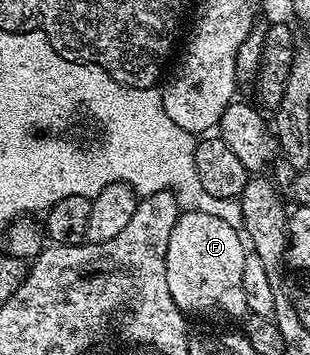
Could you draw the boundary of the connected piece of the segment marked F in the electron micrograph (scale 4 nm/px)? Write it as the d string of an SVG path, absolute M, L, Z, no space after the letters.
M184 210L169 235L166 279L174 302L184 313L219 313L242 318L248 314L241 278L247 247L240 230L208 212Z

